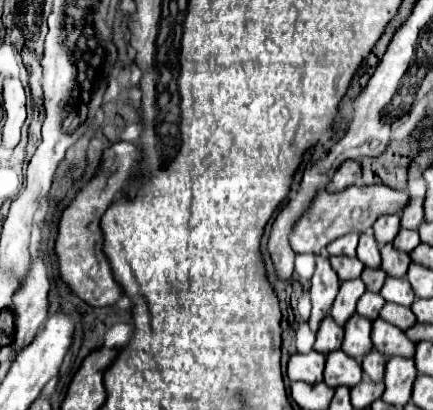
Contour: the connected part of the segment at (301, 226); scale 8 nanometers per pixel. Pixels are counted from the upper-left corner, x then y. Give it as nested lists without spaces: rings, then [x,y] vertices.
[[[381,184],[361,186],[361,188],[353,186],[353,188],[347,188],[337,194],[329,194],[327,190],[321,190],[315,196],[307,214],[295,224],[293,234],[289,238],[291,248],[297,254],[305,254],[305,252],[319,254],[327,244],[331,244],[339,236],[345,236],[349,232],[361,234],[361,232],[369,230],[373,226],[373,222],[383,214],[401,214],[405,204],[409,204],[409,200],[411,200],[409,194],[405,194],[401,190],[393,190],[389,186],[381,186]]]

